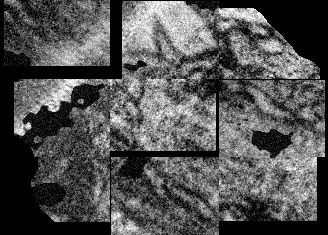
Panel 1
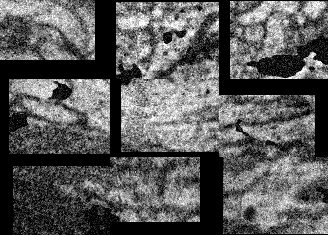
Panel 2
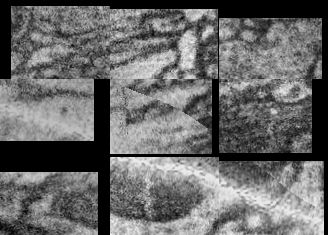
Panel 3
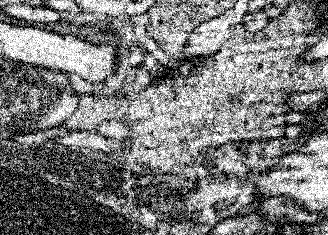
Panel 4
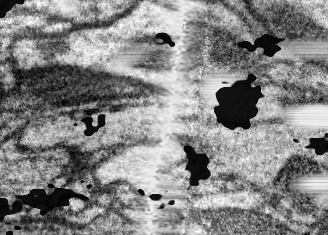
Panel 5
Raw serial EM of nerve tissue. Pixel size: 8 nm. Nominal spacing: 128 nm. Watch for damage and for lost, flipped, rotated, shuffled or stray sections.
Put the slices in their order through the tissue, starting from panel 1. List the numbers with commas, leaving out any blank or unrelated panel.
1, 4, 2, 5, 3

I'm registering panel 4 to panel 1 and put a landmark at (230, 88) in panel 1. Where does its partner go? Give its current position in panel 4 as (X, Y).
(201, 68)

